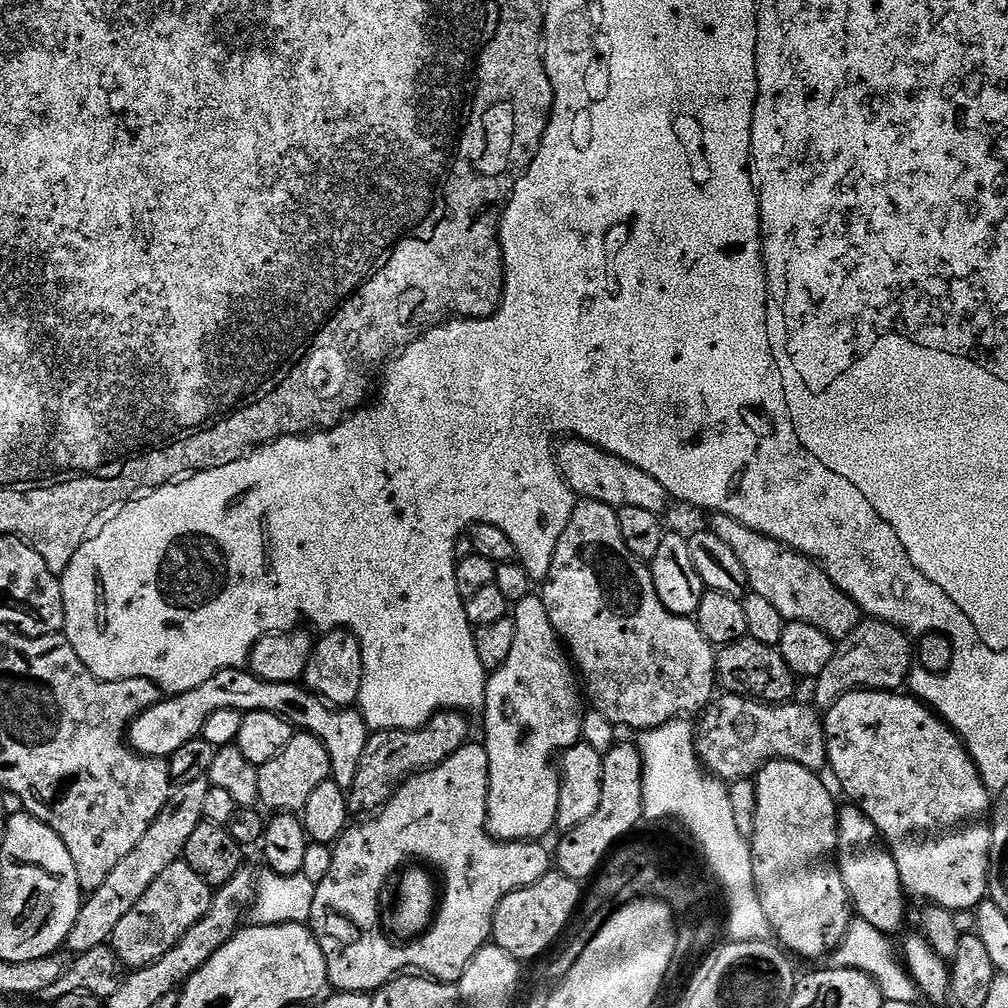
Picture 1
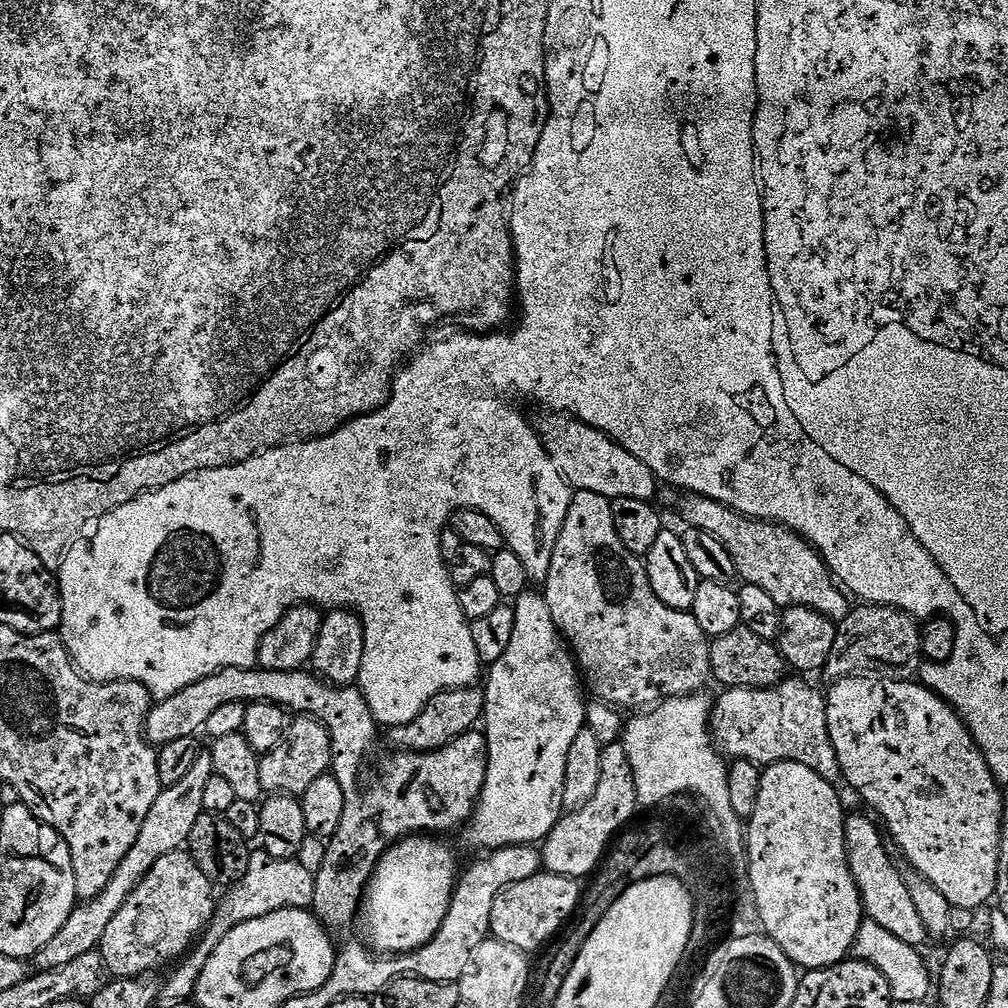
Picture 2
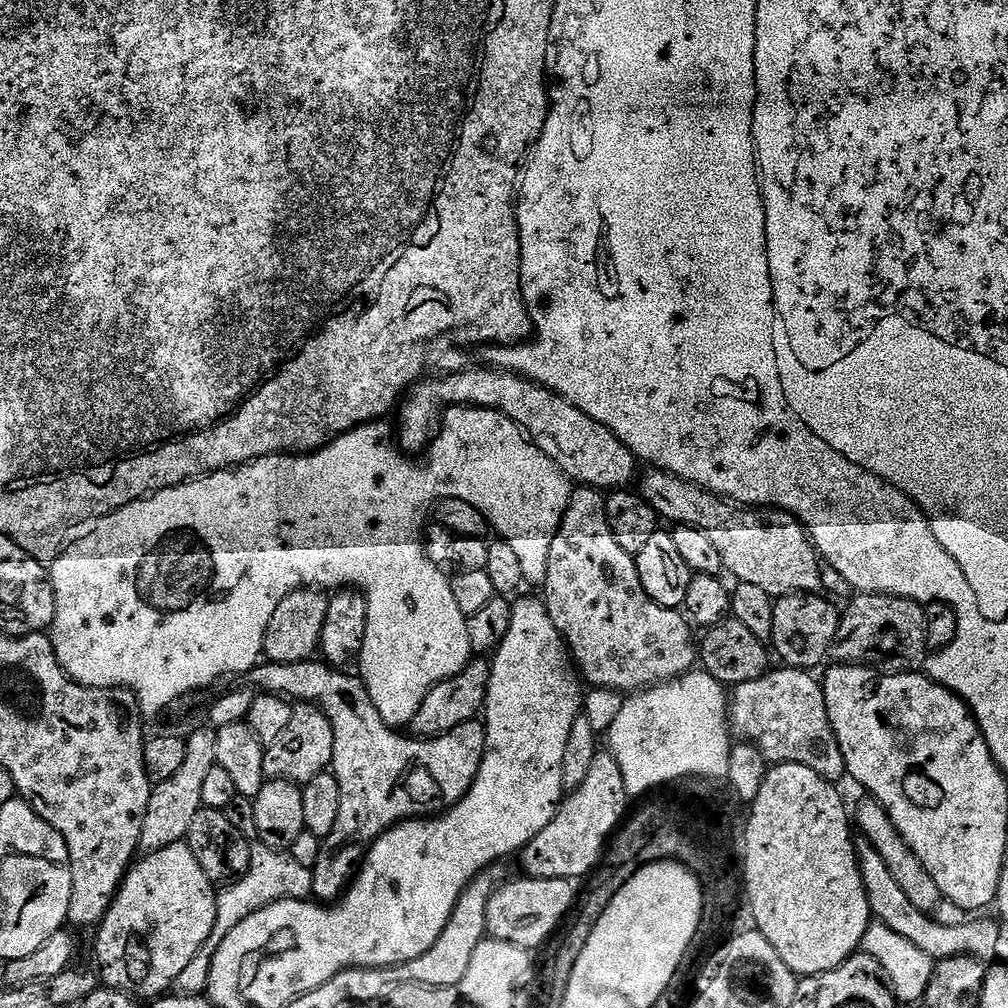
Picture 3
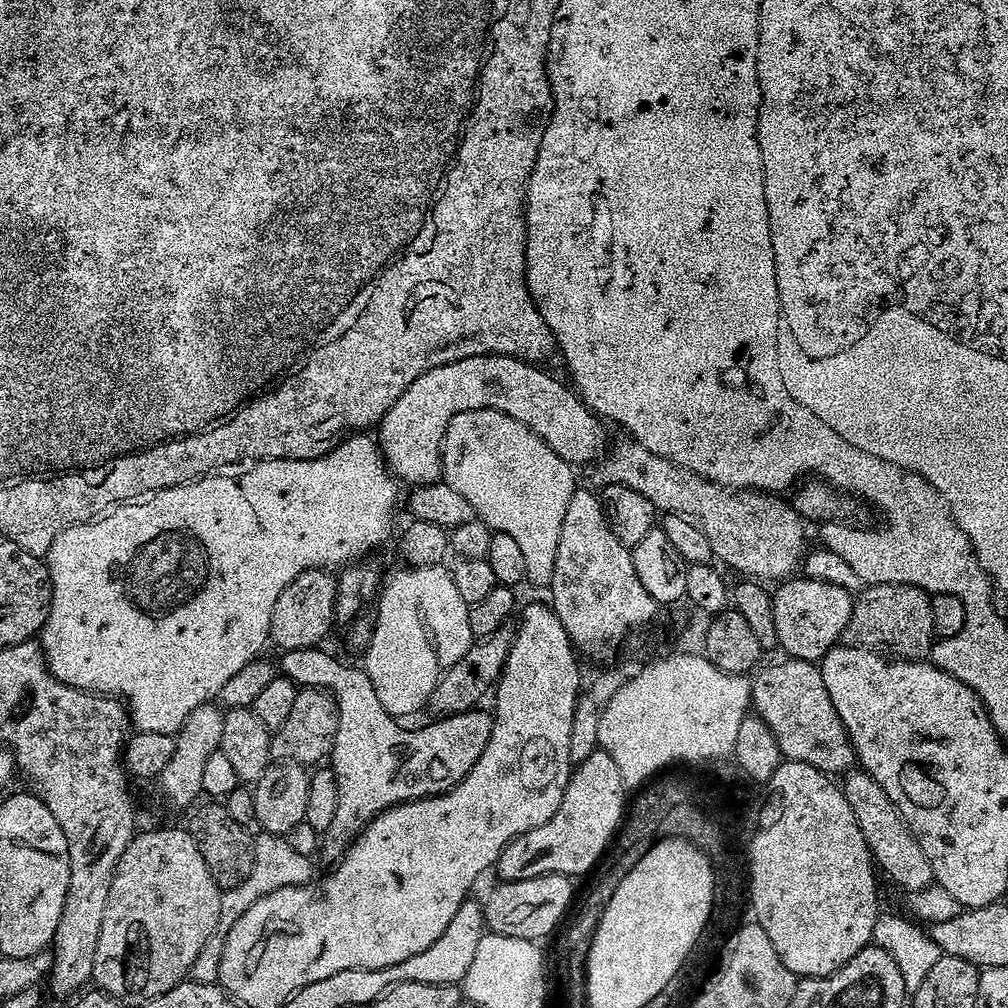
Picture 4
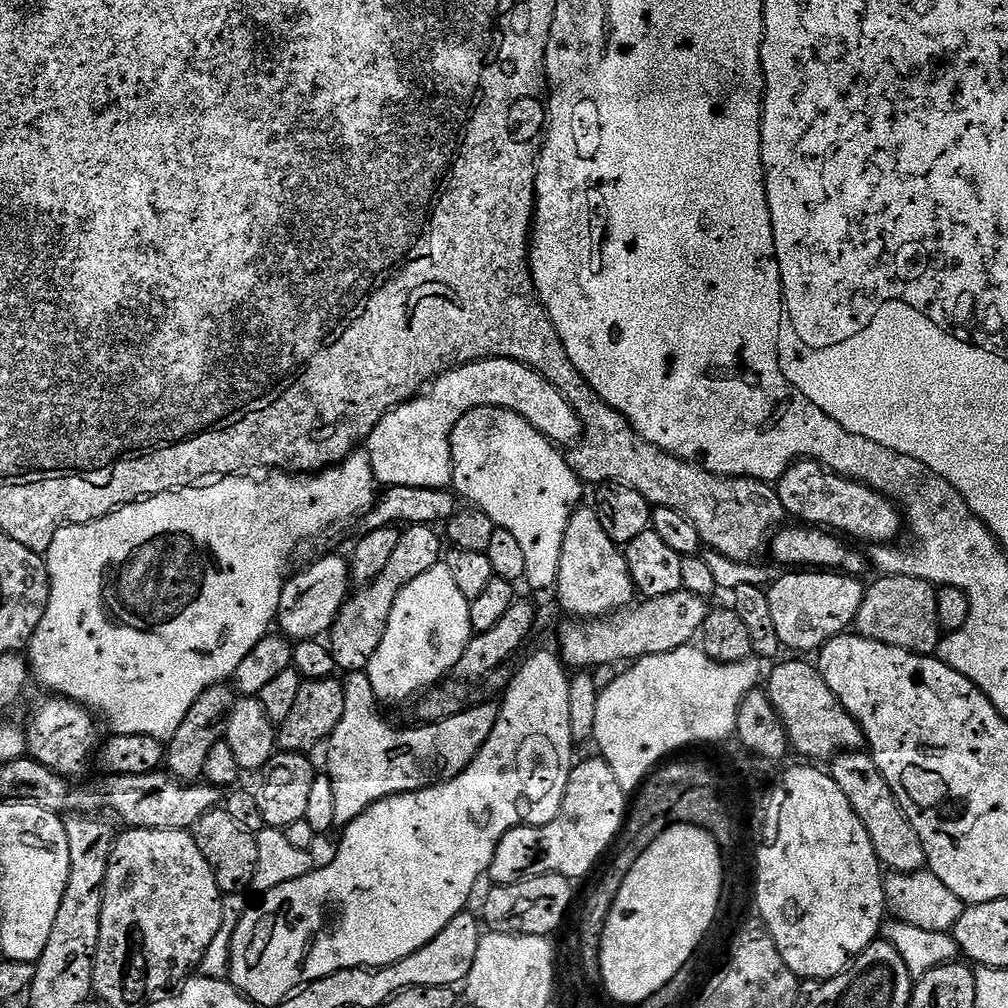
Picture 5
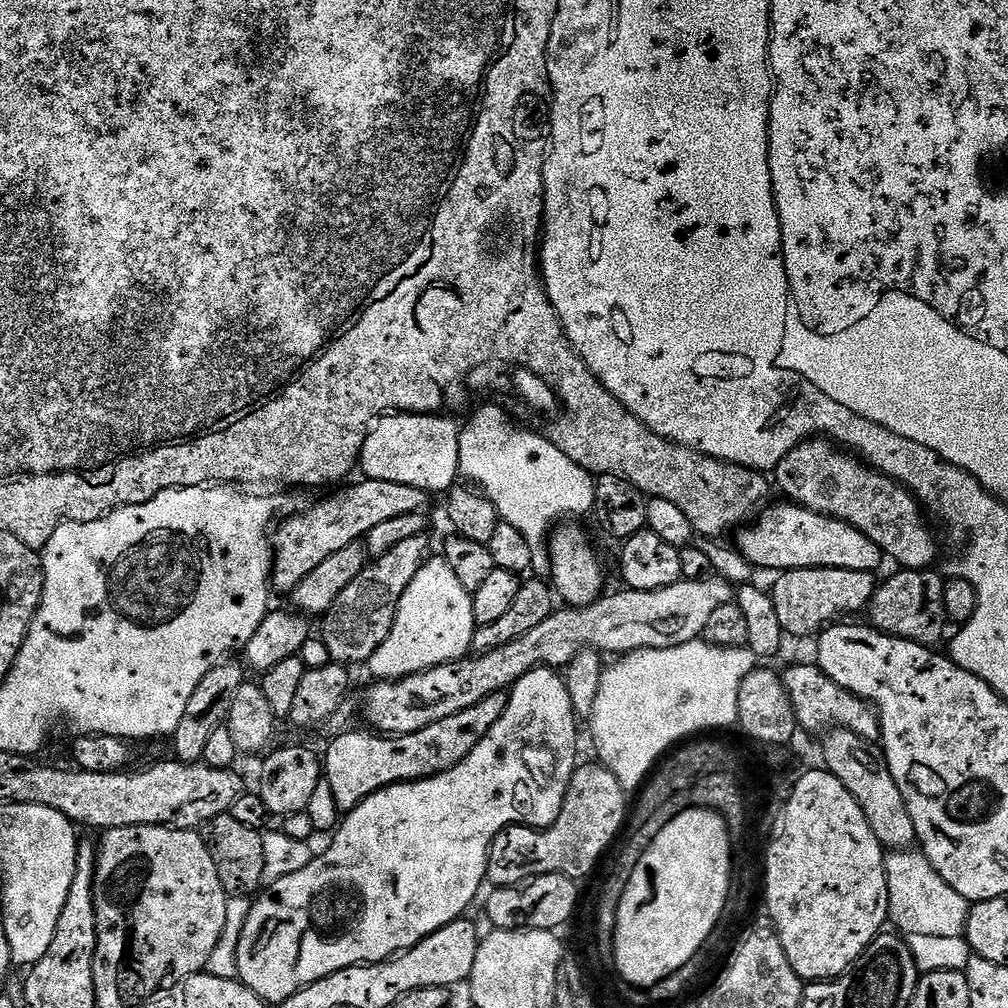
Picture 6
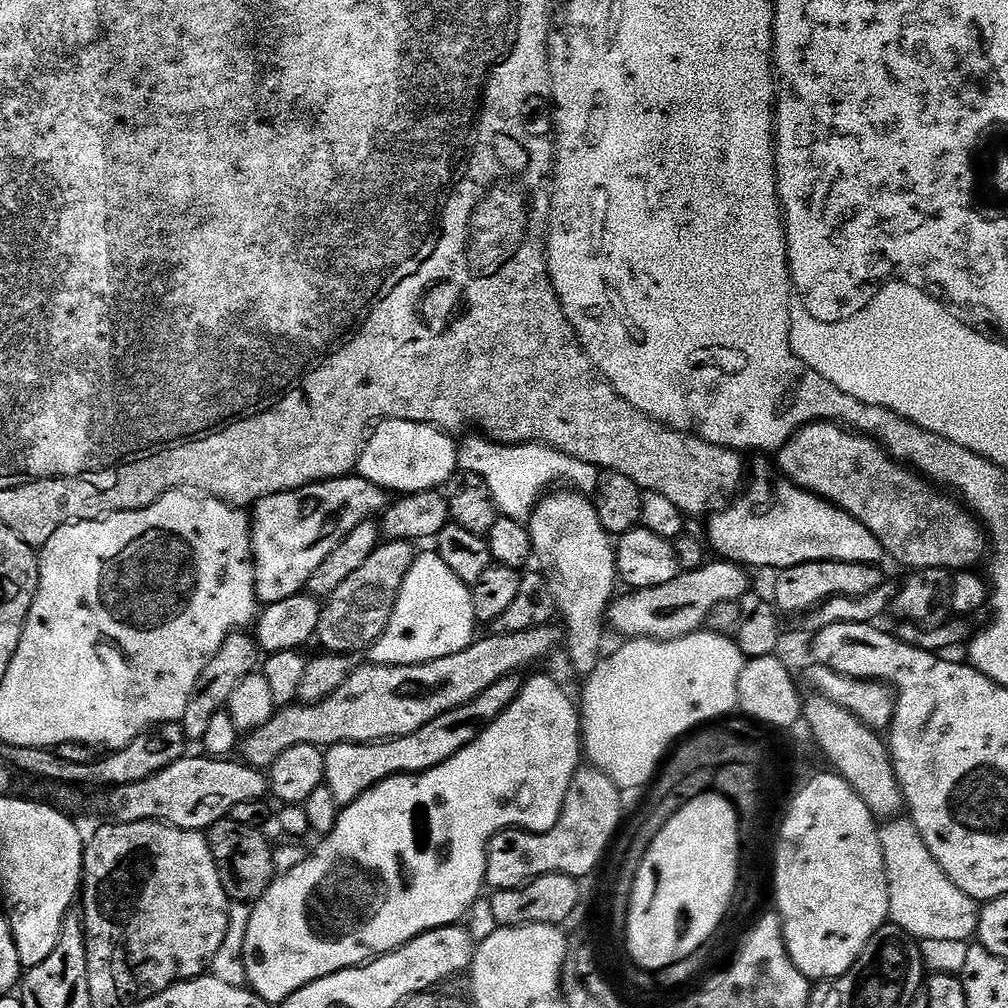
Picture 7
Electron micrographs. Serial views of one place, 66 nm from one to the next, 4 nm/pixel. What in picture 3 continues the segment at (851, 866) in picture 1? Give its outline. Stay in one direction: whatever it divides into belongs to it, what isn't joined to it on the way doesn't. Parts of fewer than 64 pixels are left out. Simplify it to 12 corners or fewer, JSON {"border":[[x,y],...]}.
{"border":[[856,840],[870,910],[934,962],[997,959],[999,926],[942,926],[910,903],[868,840]]}

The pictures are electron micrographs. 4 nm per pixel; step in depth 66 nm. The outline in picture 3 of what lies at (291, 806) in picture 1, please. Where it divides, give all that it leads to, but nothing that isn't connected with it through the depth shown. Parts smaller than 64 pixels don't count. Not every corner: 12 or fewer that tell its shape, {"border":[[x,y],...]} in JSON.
{"border":[[297,703],[264,775],[301,786],[329,771],[334,730],[322,709]]}

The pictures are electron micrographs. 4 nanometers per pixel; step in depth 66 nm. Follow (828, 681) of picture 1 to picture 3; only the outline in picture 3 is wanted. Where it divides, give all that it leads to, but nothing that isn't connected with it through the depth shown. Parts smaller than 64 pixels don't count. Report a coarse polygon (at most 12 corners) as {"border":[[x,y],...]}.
{"border":[[860,594],[843,609],[836,662],[918,672],[925,605]]}

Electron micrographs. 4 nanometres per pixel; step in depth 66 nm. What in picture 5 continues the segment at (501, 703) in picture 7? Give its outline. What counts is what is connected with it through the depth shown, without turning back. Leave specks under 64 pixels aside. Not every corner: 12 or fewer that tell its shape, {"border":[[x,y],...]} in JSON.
{"border":[[367,671],[347,673],[326,741],[334,818],[445,784],[500,704],[395,728]]}

